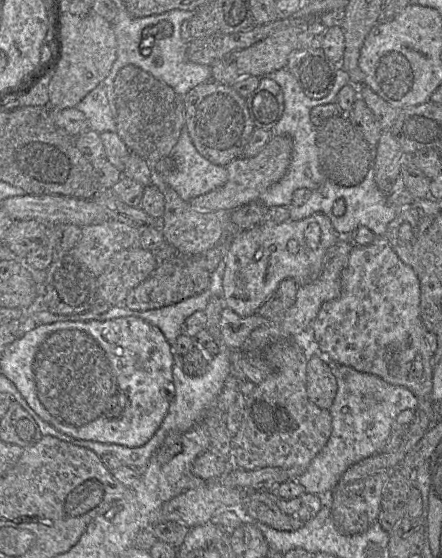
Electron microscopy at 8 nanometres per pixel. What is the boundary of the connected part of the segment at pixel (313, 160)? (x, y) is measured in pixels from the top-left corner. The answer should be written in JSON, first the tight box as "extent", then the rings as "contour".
{"extent":[259,66,350,207],"contour":[[[340,66],[336,73],[334,85],[330,93],[322,99],[312,99],[308,97],[297,79],[286,68],[274,71],[266,77],[277,82],[284,95],[284,112],[273,129],[273,136],[290,136],[293,140],[291,162],[283,178],[270,186],[259,198],[259,202],[266,207],[285,206],[291,207],[292,195],[299,188],[317,189],[326,179],[319,162],[318,148],[316,145],[317,126],[313,125],[310,119],[311,110],[320,105],[336,103],[337,97],[345,85],[350,83],[348,73]]]}

